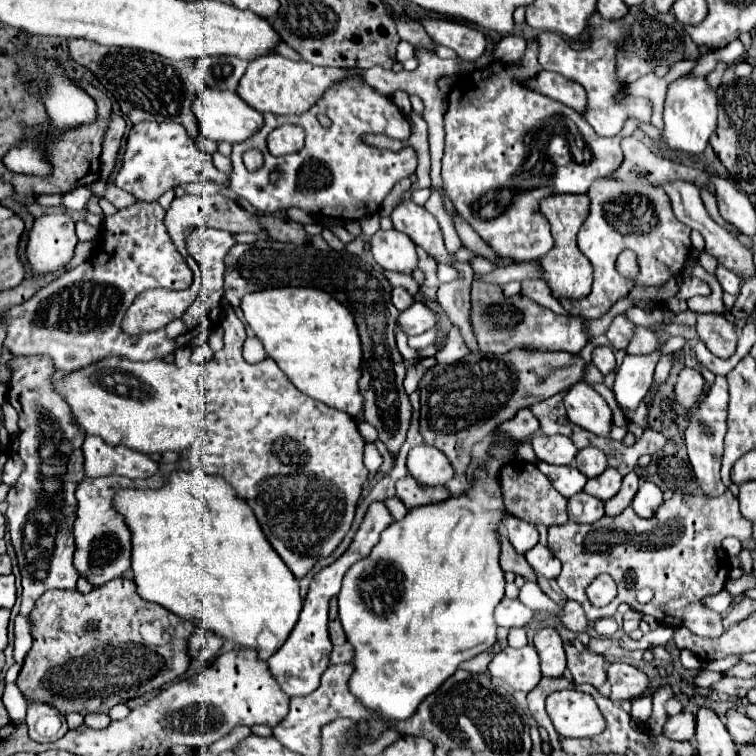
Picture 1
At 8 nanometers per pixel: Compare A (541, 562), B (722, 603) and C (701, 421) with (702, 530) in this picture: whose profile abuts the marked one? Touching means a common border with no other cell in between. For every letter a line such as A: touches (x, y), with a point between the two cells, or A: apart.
A: touches (557, 559)
B: touches (708, 607)
C: touches (714, 496)

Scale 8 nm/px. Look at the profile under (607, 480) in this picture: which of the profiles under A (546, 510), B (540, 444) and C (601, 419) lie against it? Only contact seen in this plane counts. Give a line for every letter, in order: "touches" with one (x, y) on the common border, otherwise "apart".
A: apart
B: apart
C: apart

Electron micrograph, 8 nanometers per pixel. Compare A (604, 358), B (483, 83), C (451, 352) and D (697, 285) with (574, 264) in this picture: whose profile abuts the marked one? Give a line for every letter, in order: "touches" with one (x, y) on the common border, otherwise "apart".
A: apart
B: touches (547, 219)
C: apart
D: apart

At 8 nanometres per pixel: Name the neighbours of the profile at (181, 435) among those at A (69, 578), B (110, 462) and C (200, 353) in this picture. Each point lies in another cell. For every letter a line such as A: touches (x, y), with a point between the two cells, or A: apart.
A: touches (68, 406)
B: touches (117, 445)
C: touches (191, 358)

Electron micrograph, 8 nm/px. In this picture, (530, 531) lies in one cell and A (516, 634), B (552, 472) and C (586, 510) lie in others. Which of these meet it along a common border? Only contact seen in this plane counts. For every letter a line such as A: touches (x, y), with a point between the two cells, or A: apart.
A: apart
B: apart
C: apart

